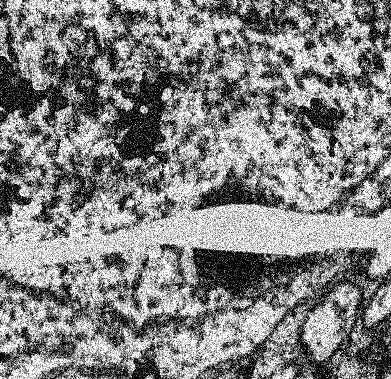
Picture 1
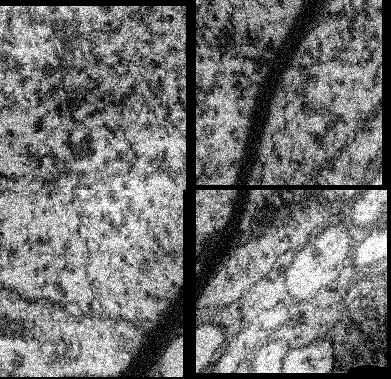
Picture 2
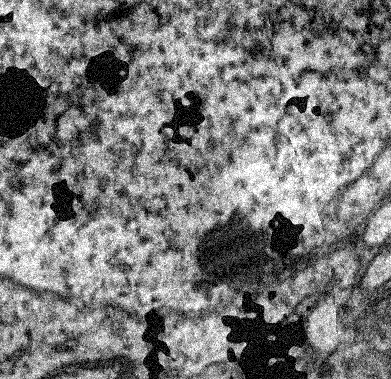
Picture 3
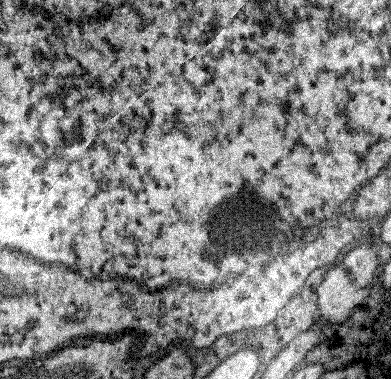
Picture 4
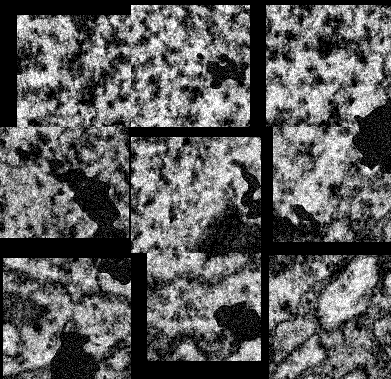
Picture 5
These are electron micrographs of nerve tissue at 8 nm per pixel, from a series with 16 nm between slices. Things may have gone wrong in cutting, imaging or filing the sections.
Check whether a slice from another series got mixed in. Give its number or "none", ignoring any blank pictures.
none

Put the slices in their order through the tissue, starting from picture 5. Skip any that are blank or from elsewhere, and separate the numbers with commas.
5, 2, 4, 3, 1

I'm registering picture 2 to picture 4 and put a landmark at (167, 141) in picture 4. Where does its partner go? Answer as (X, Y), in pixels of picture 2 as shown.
(151, 183)

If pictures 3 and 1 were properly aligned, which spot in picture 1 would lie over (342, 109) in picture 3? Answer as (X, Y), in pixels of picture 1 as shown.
(345, 116)

